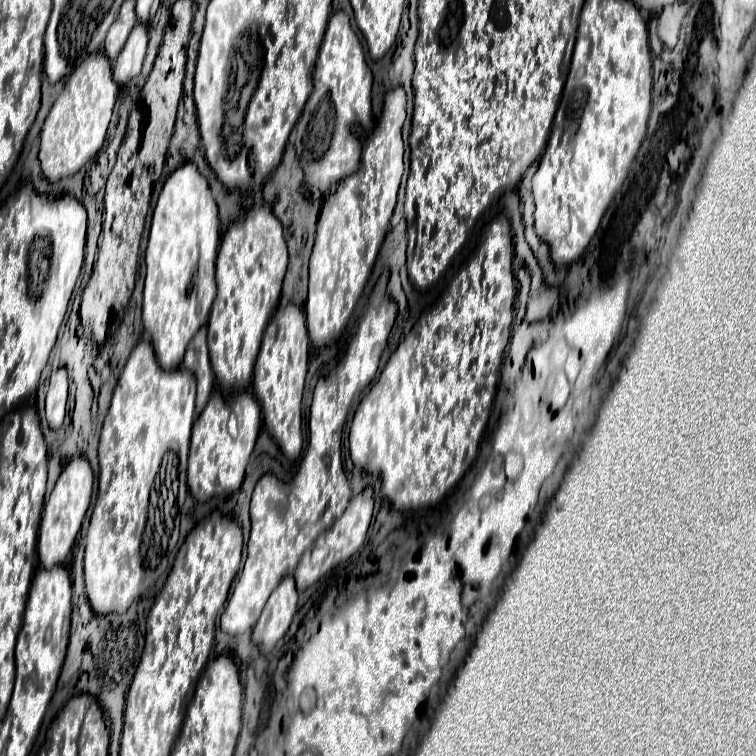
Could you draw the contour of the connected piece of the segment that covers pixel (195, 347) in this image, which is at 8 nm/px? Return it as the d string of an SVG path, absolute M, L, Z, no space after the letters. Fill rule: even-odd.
M206 326L200 328L200 332L194 336L194 340L188 344L186 356L184 356L184 368L194 372L198 382L198 414L204 410L212 388L214 388L214 374L210 368L208 358L208 344L206 344Z

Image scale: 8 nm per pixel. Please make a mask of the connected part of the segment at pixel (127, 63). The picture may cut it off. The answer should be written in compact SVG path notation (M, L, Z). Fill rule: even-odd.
M136 24L134 32L130 32L130 38L126 46L122 48L116 66L114 66L114 80L124 86L132 78L136 78L142 70L142 62L146 56L146 44L148 44L148 28L144 24Z

